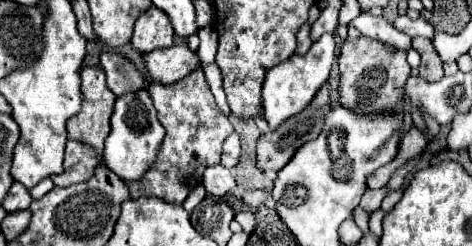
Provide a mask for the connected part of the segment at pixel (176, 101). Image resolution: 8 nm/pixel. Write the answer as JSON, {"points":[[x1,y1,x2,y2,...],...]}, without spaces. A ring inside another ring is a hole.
{"points":[[202,68,194,70,176,84,150,82,148,94,158,110,158,118,166,128,166,138,158,152,154,166,146,172,140,182,128,182,132,198,156,196,166,202,182,204,188,192,202,182,202,174,208,166,220,162,222,142,228,134,234,132,234,126,226,114,216,106,214,96,206,84]]}

